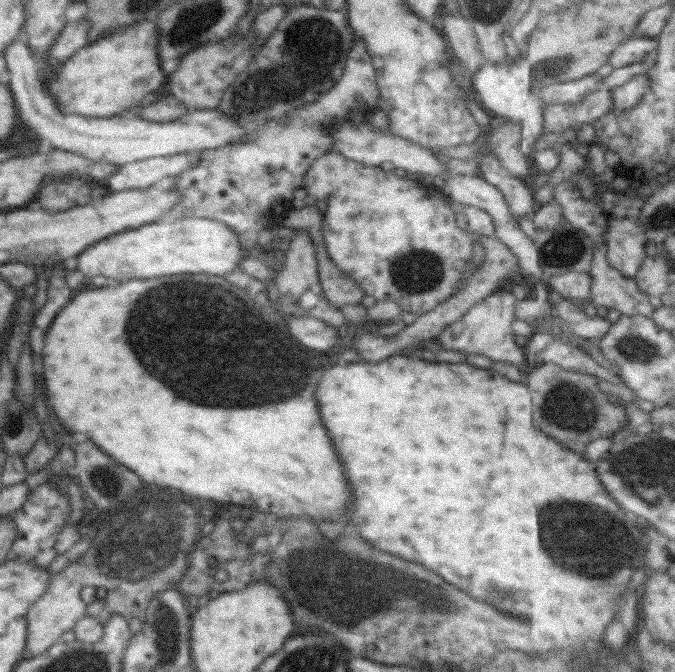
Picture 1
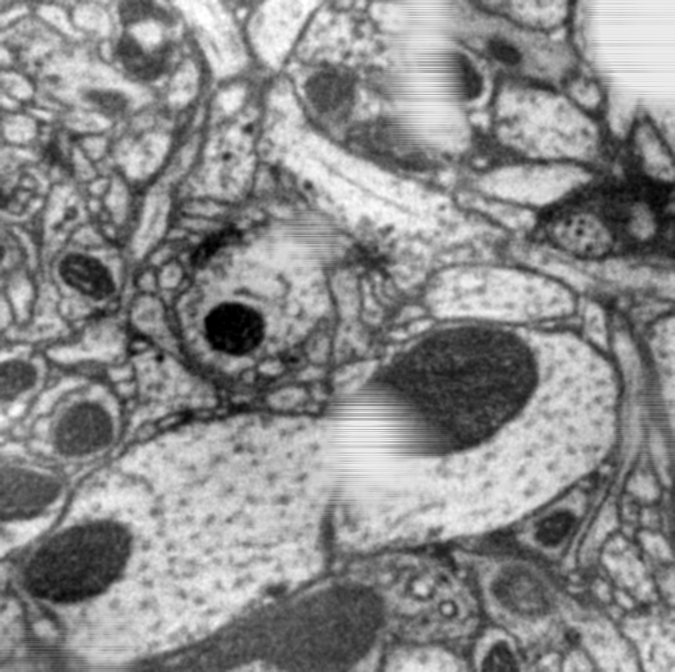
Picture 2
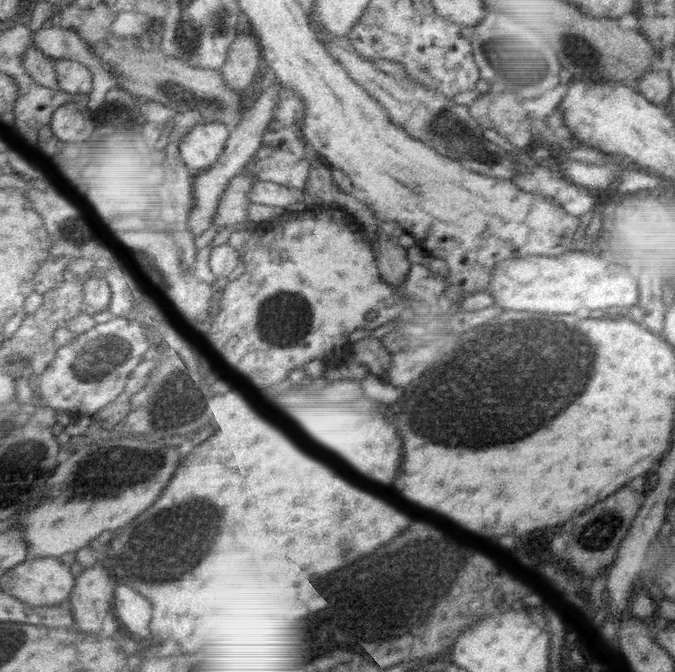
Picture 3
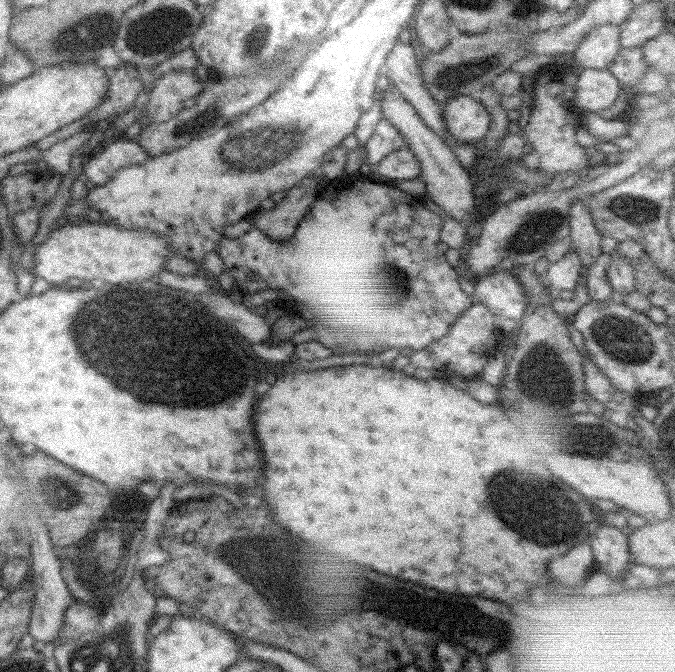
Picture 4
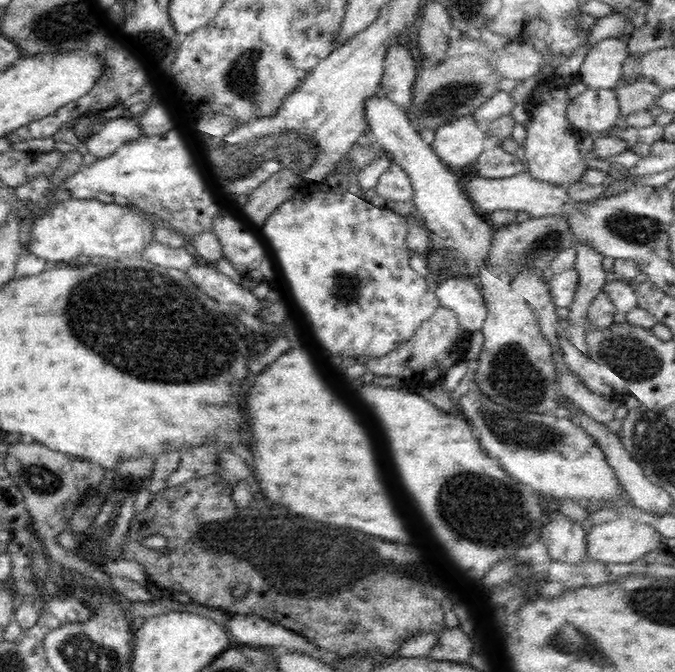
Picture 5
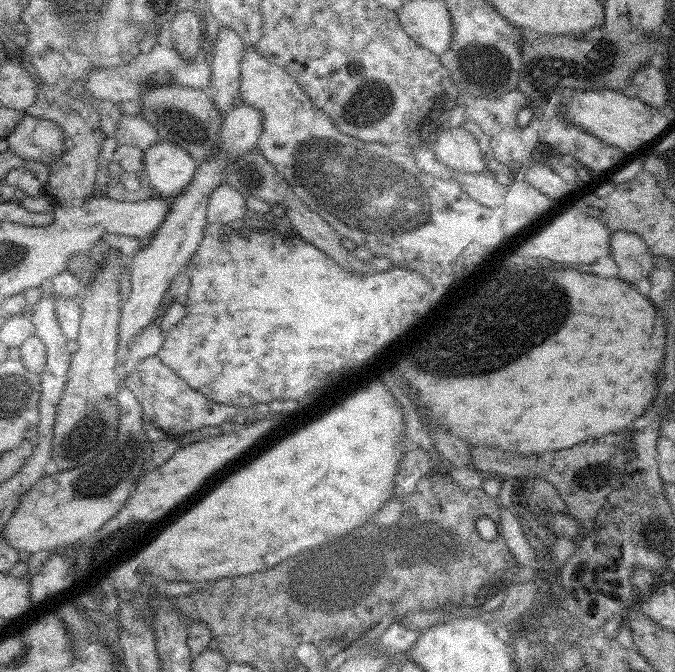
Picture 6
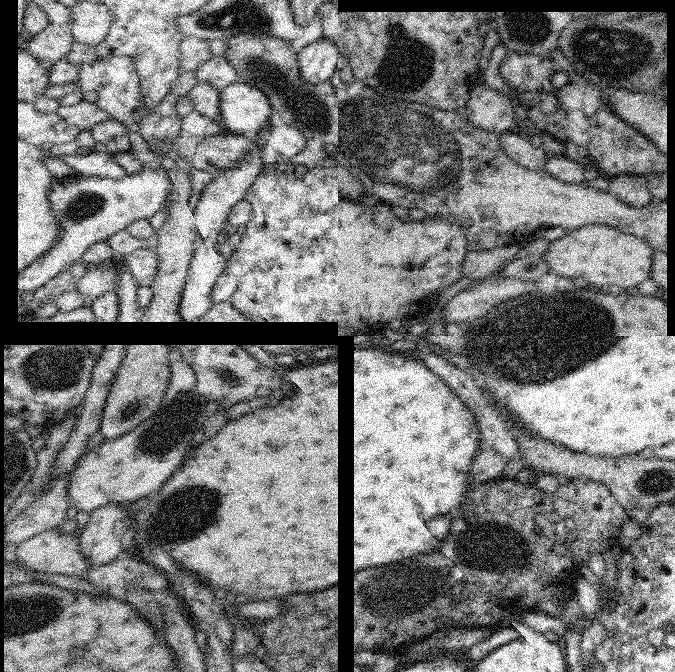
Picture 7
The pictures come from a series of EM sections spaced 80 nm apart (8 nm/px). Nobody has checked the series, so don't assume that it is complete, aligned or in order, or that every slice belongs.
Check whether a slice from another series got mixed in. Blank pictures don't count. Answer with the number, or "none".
none

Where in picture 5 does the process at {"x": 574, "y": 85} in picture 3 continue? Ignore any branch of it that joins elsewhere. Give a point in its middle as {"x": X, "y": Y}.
{"x": 33, "y": 86}

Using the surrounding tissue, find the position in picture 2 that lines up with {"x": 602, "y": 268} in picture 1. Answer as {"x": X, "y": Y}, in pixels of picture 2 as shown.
{"x": 44, "y": 296}

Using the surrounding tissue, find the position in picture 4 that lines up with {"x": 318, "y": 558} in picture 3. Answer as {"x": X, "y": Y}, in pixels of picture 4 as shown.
{"x": 376, "y": 551}

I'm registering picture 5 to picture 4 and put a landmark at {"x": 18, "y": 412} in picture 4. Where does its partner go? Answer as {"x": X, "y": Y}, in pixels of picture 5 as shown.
{"x": 12, "y": 397}

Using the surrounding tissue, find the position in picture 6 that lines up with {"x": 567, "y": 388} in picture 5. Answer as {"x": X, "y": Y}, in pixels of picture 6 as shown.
{"x": 37, "y": 442}

